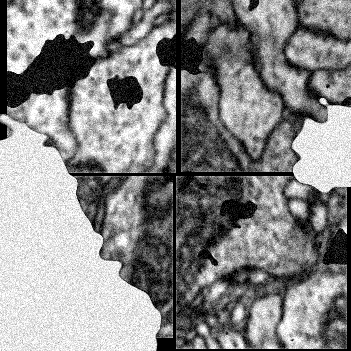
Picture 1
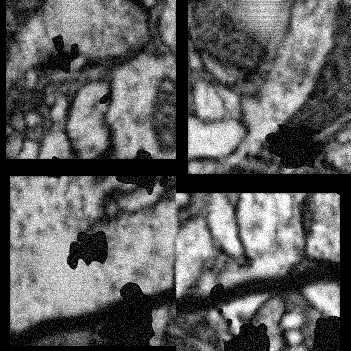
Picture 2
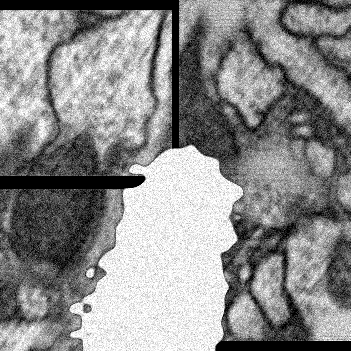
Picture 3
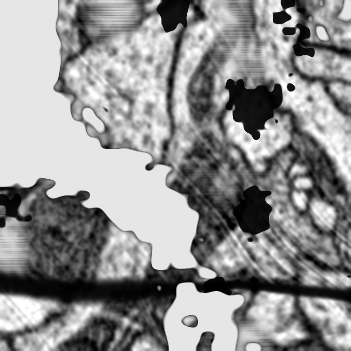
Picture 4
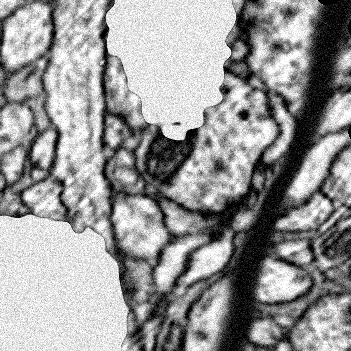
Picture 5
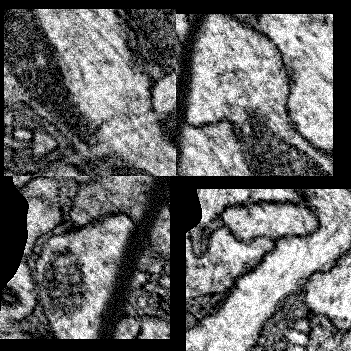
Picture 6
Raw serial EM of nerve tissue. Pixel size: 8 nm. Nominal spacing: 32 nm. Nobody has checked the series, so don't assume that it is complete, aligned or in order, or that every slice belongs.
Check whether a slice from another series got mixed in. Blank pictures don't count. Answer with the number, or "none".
5

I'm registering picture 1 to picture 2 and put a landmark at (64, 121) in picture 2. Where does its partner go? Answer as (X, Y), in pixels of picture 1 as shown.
(243, 328)

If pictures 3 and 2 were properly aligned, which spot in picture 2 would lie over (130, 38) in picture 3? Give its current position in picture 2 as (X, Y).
(145, 238)

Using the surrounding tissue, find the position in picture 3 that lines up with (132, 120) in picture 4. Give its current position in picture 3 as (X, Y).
(114, 101)

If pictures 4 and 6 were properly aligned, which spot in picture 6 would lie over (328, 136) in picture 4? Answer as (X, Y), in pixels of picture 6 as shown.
(269, 296)

